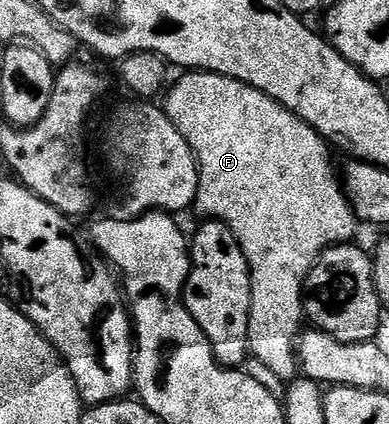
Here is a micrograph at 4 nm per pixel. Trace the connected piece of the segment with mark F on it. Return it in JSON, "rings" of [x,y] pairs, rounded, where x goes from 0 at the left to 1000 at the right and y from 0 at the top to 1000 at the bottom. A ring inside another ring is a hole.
{"rings":[[[478,170],[470,184],[434,205],[424,224],[422,257],[427,269],[452,292],[463,321],[483,330],[483,340],[499,361],[499,375],[509,382],[509,460],[499,474],[496,493],[512,495],[514,502],[530,505],[532,517],[558,519],[581,526],[591,545],[607,557],[627,604],[638,613],[643,634],[643,677],[648,679],[648,708],[643,710],[643,762],[638,783],[643,785],[643,830],[645,837],[697,882],[704,892],[717,892],[725,906],[743,906],[769,889],[771,866],[766,858],[766,828],[761,809],[771,781],[781,769],[781,733],[776,729],[776,675],[787,665],[792,642],[810,623],[820,599],[830,590],[846,590],[848,583],[871,575],[889,575],[902,568],[915,535],[910,495],[900,488],[900,474],[889,469],[889,453],[882,432],[859,413],[859,382],[848,375],[853,366],[851,347],[835,335],[810,307],[787,288],[774,288],[751,262],[730,255],[710,236],[699,236],[679,217],[648,208],[604,184],[589,184],[573,175],[535,175],[527,170]]]}

